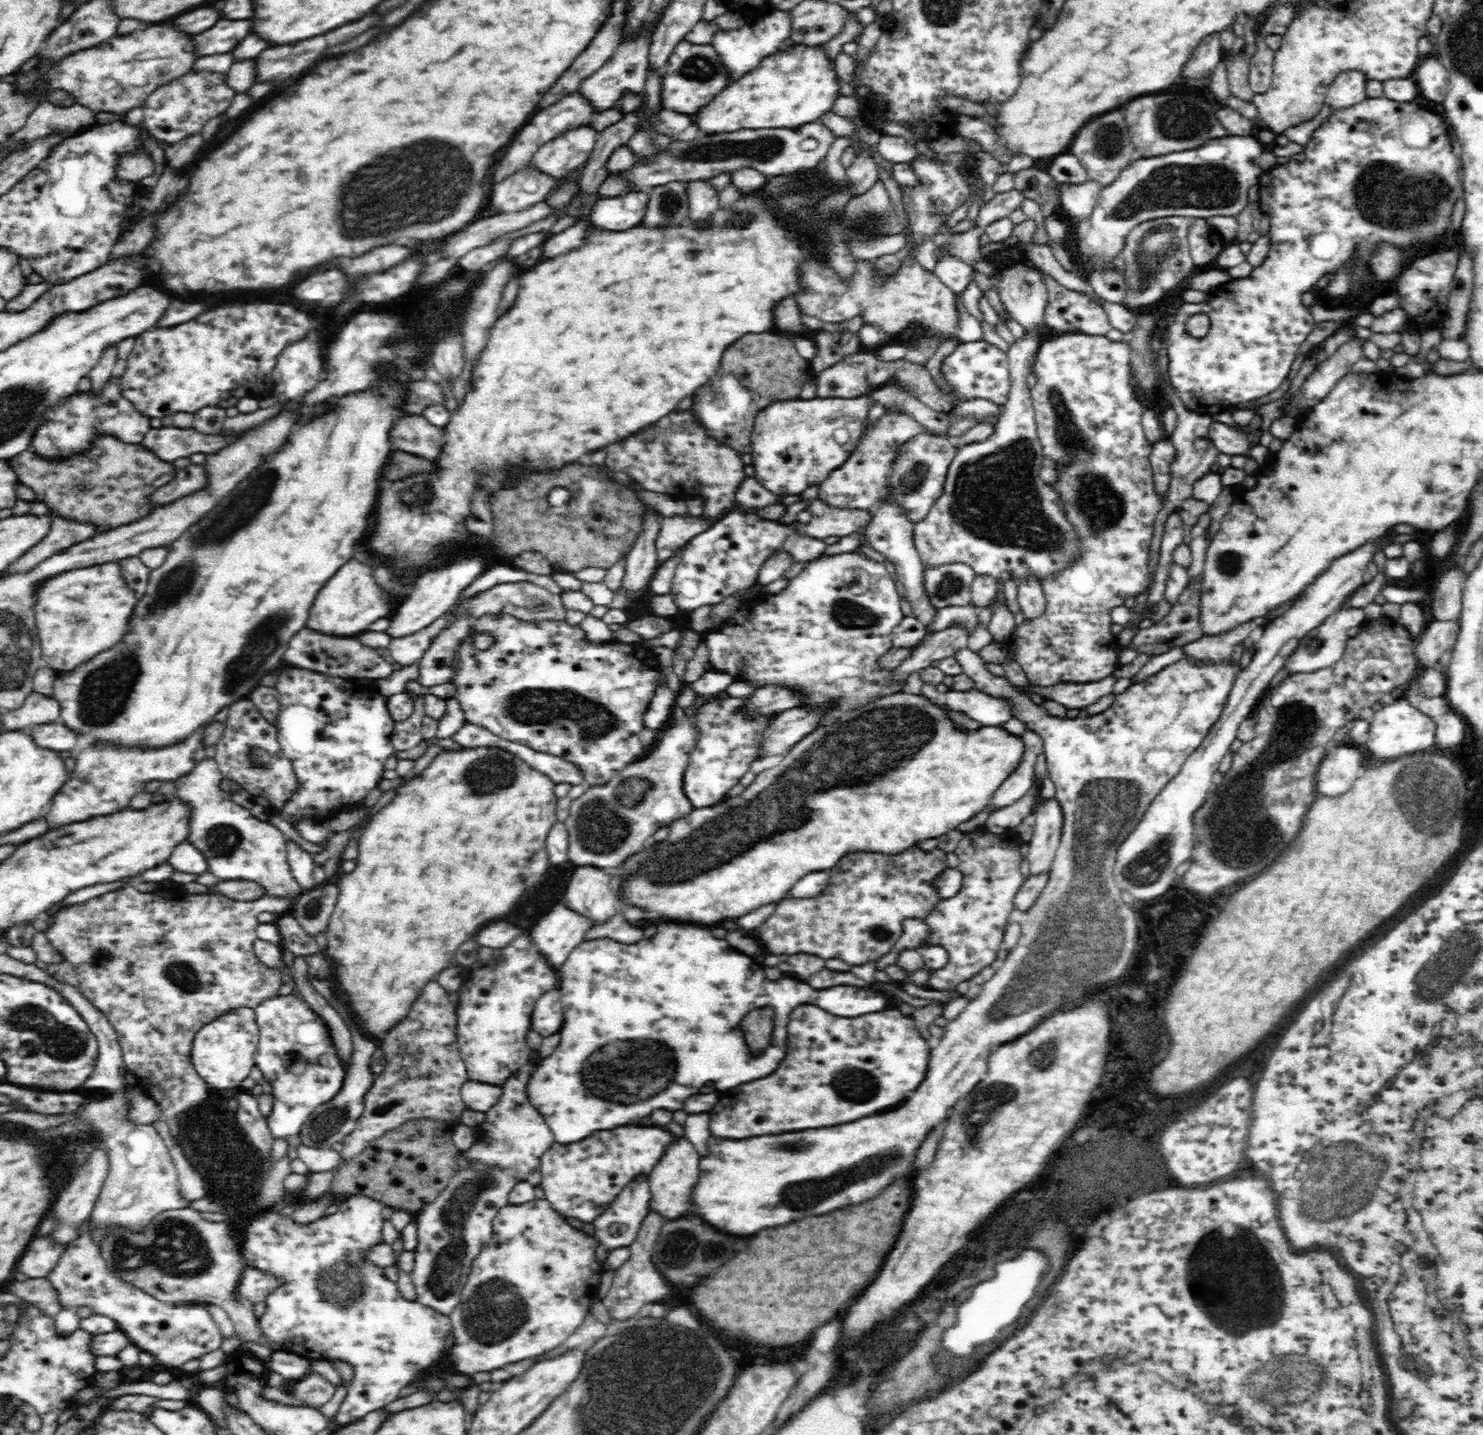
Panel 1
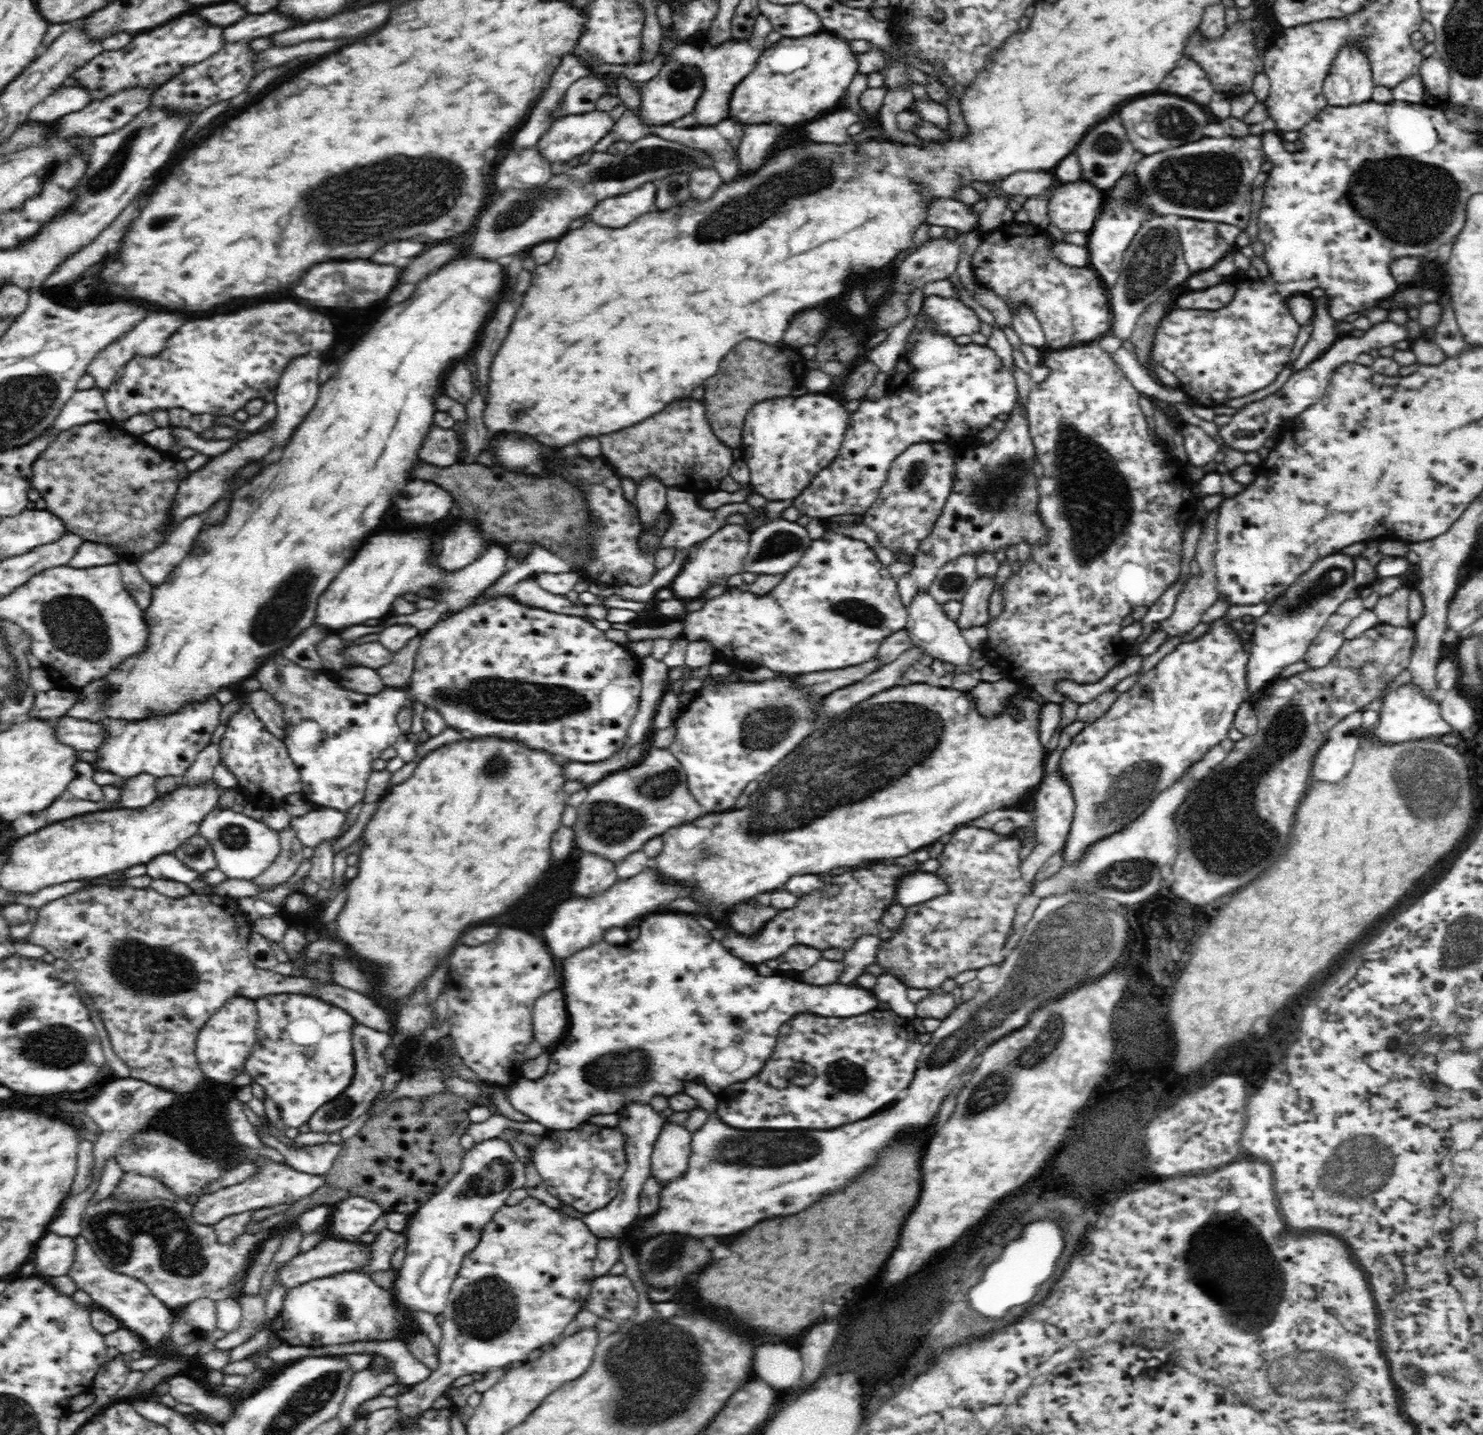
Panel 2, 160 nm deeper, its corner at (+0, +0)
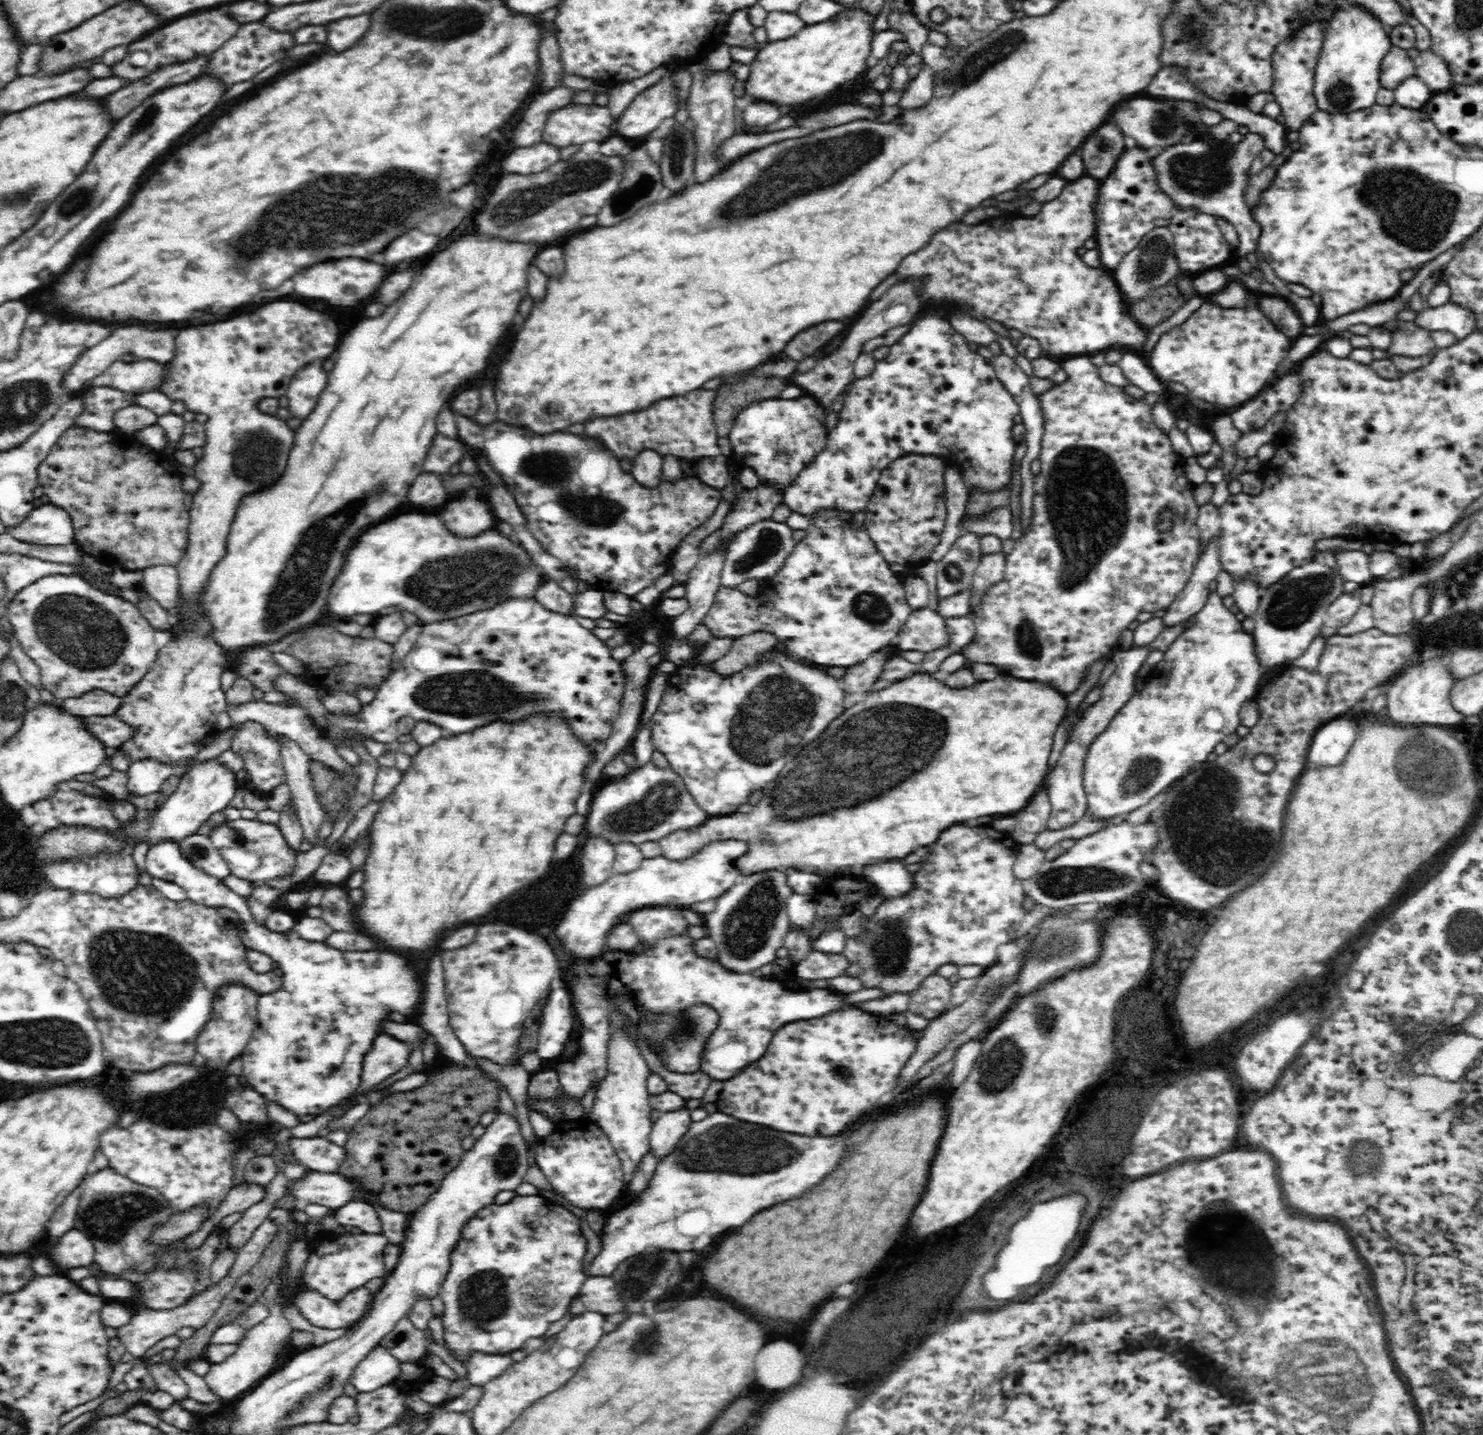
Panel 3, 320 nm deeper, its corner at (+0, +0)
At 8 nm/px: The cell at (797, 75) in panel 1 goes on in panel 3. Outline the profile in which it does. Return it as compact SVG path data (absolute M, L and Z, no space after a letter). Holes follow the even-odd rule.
M855 4L845 7L844 12L830 20L804 26L792 37L758 47L757 55L750 64L746 94L788 108L812 108L828 102L836 90L854 78L861 78L866 70L866 60L876 34L873 22L877 16Z

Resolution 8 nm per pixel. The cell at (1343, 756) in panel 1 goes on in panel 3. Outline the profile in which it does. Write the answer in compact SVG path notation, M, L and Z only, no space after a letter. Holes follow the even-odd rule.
M1334 718L1314 732L1308 750L1308 766L1338 766L1357 738L1356 722Z

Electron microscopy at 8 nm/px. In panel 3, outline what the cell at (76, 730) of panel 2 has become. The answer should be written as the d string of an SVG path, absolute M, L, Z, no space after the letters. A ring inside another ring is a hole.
M115 715L91 716L84 718L87 729L105 744L105 746L119 747L134 736L134 726L122 722Z

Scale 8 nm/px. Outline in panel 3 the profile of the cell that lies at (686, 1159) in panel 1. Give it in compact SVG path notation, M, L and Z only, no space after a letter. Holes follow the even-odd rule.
M684 1100L682 1107L668 1112L662 1112L658 1116L658 1120L653 1122L649 1143L656 1158L662 1158L666 1154L670 1154L678 1140L686 1134L686 1130L692 1124L691 1110L688 1109L687 1100Z

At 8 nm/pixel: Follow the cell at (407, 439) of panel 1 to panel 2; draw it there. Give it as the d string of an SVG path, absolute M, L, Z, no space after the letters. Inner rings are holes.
M432 424L424 444L419 450L419 460L426 464L447 467L458 462L458 444L452 430L438 428Z

